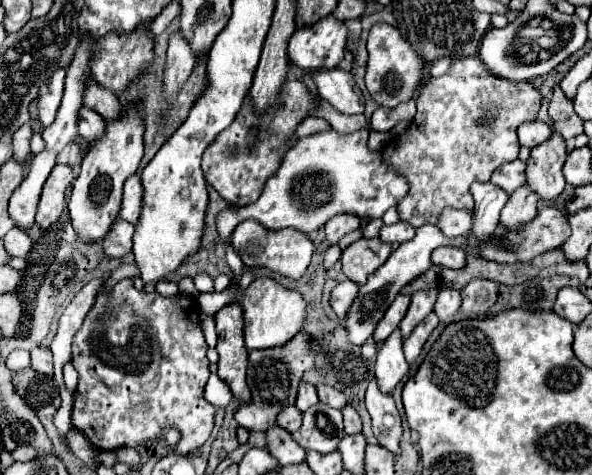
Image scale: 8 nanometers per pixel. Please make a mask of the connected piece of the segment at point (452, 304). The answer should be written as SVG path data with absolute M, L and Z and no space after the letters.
M440 289L438 293L438 299L436 299L436 305L434 305L434 313L438 315L438 319L442 323L450 321L456 317L458 309L460 309L460 291L454 291L454 289Z

